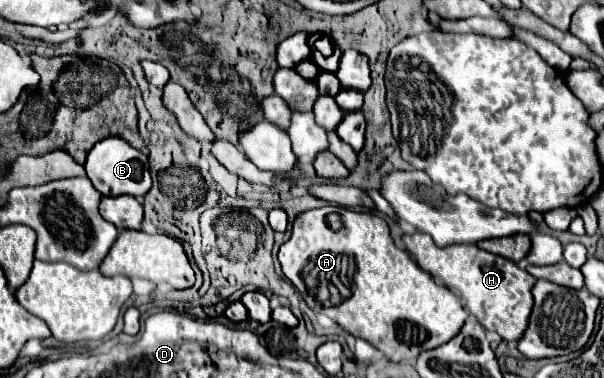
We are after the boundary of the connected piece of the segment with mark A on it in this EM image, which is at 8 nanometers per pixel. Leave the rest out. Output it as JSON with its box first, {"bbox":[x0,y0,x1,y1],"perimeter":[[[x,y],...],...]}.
{"bbox":[278,205,468,361],"perimeter":[[[338,205],[310,209],[296,217],[292,237],[280,247],[278,261],[282,273],[294,283],[312,311],[328,315],[350,335],[366,339],[390,361],[416,359],[420,351],[444,345],[468,319],[458,297],[424,273],[406,251],[398,249],[390,237],[386,221],[374,213],[356,213]]]}

